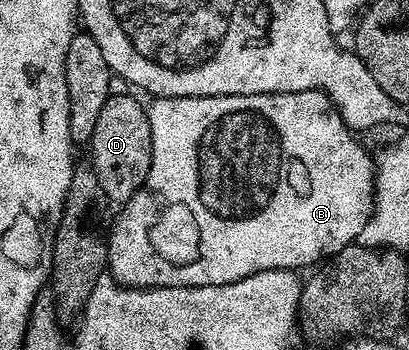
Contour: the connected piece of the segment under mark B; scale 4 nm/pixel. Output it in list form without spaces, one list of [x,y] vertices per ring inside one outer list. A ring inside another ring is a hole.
[[[318,88],[302,90],[301,92],[271,92],[270,94],[250,94],[249,96],[165,96],[159,103],[160,124],[152,130],[152,161],[150,162],[150,174],[146,174],[146,182],[129,200],[115,213],[110,224],[108,233],[108,266],[107,271],[117,284],[126,288],[197,288],[198,286],[222,286],[233,284],[247,276],[253,276],[259,272],[283,272],[285,270],[311,269],[328,259],[329,256],[338,254],[346,246],[357,243],[362,234],[362,226],[372,216],[372,205],[376,190],[376,170],[374,167],[374,156],[371,156],[362,145],[356,141],[357,133],[348,128],[346,122],[340,116],[332,99]]]

